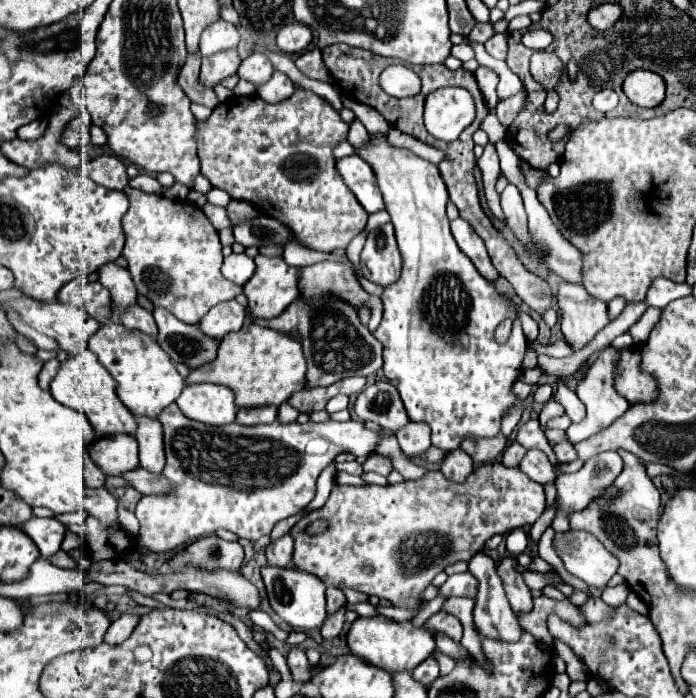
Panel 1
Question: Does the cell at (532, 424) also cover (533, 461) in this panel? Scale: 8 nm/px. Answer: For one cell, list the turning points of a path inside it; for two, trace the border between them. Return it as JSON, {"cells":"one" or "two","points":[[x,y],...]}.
{"cells":"two","points":[[528,450],[530,448],[540,449],[540,452],[545,453],[545,455],[547,455],[547,457],[551,460],[551,463],[554,466]]}

